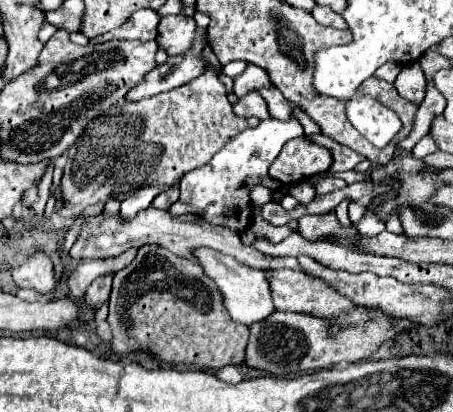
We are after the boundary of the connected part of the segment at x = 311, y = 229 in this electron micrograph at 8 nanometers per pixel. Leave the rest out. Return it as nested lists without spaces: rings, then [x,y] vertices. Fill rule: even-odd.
[[[333,211],[323,215],[303,215],[299,219],[299,233],[309,241],[317,241],[327,235],[337,235],[337,237],[349,237],[351,233],[357,235],[353,227],[343,227]]]

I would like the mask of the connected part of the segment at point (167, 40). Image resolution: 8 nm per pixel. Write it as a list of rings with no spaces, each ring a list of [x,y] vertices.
[[[181,15],[163,17],[159,21],[155,41],[169,56],[180,55],[193,43],[193,29],[195,29],[193,19],[185,19]]]

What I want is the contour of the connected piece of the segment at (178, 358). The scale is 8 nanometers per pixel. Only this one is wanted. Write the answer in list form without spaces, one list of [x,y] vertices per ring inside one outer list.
[[[157,245],[141,247],[133,263],[115,273],[107,321],[113,331],[111,351],[119,355],[151,351],[165,363],[185,363],[207,369],[221,369],[225,365],[243,365],[245,359],[249,327],[231,321],[229,313],[225,313],[221,305],[221,295],[217,293],[217,287],[213,287],[213,281],[209,281],[209,277],[201,273],[201,267]]]

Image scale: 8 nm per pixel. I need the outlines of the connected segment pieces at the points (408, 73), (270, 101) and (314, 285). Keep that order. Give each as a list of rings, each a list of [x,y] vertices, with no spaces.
[[[419,63],[405,65],[405,67],[401,69],[401,73],[397,75],[397,79],[395,79],[393,85],[395,85],[397,93],[399,93],[403,99],[407,99],[407,101],[411,101],[411,103],[415,103],[415,105],[421,105],[421,101],[423,101],[423,97],[425,97],[427,81],[425,81],[425,75],[423,75]]]
[[[261,87],[257,89],[261,93],[261,97],[265,99],[267,103],[267,109],[269,109],[269,115],[275,117],[275,119],[285,119],[289,117],[291,113],[291,103],[285,101],[285,97],[281,97],[281,93],[275,89],[275,87]]]
[[[265,269],[263,271],[269,287],[271,287],[271,297],[273,305],[281,311],[295,311],[295,313],[317,313],[319,317],[333,317],[339,315],[341,311],[355,309],[355,305],[347,299],[341,297],[335,289],[329,289],[323,281],[317,281],[315,277],[305,275],[303,271],[291,271],[291,269]]]

